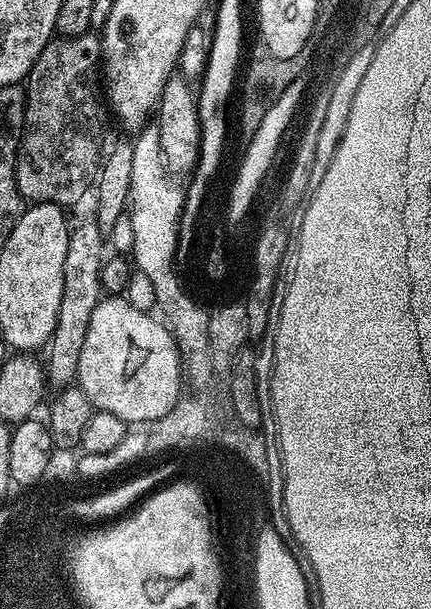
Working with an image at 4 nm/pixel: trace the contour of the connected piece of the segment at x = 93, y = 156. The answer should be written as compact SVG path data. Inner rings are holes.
M93 30L83 35L63 35L51 39L34 63L25 84L25 126L28 129L23 130L20 140L22 164L18 167L18 183L16 179L16 190L23 200L31 204L55 203L60 208L70 209L73 203L80 202L89 191L91 194L104 162L102 130L106 127L108 116L104 106L104 87L100 82L101 67L102 41Z

